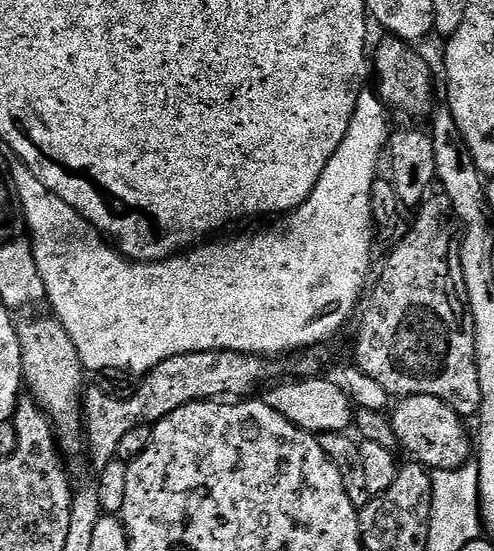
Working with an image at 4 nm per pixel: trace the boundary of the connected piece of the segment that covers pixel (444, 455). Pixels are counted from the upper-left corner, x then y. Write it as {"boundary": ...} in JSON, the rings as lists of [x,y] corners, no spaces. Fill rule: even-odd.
{"boundary":[[[405,396],[396,409],[390,412],[392,429],[397,445],[409,452],[429,470],[451,470],[469,463],[474,452],[474,440],[468,437],[464,429],[465,421],[442,398],[433,396]]]}

